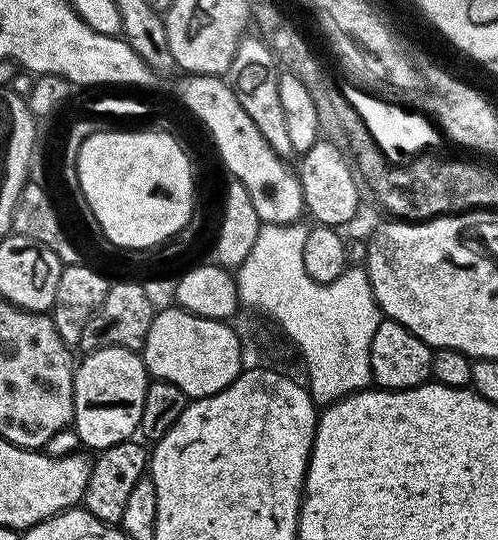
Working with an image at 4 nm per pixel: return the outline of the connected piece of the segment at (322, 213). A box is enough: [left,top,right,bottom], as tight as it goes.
[298,137,362,229]

